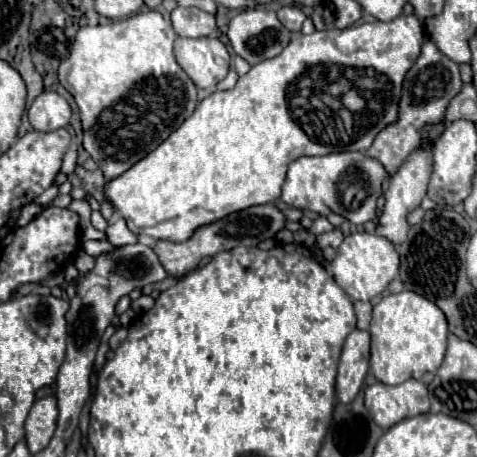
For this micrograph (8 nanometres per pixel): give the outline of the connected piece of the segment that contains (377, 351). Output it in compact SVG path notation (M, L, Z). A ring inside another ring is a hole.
M401 291L383 297L373 307L371 333L371 371L385 385L399 385L407 379L421 379L423 373L435 373L443 363L447 349L447 317L429 299Z

